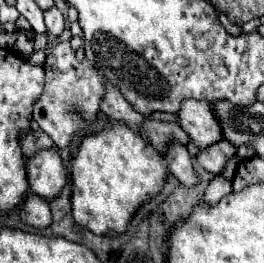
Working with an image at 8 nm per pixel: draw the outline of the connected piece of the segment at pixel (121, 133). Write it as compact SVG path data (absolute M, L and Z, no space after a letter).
M110 122L106 130L94 136L86 136L80 144L80 150L76 158L72 160L72 214L76 216L76 222L84 228L88 228L94 234L100 236L118 236L124 234L132 216L136 210L150 198L158 196L162 186L166 184L168 178L168 164L164 158L132 128L126 124L116 124Z

